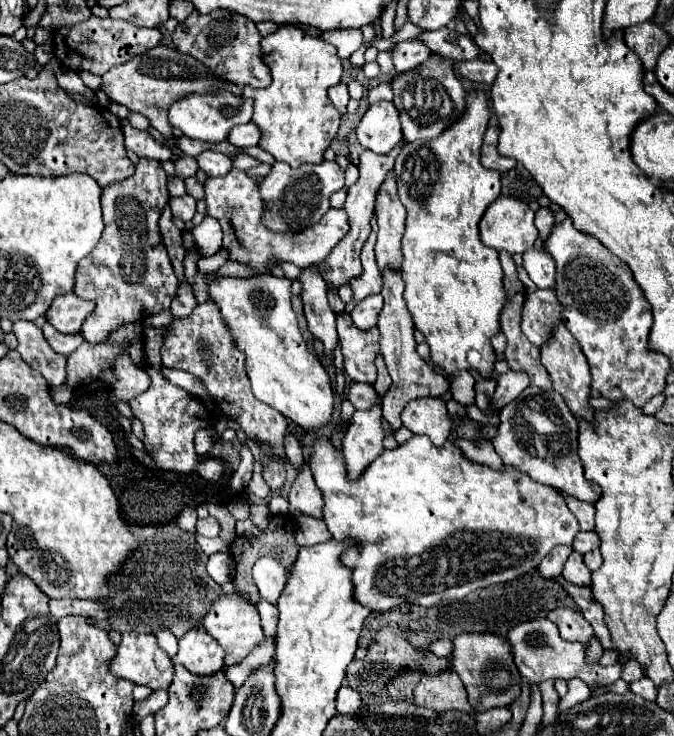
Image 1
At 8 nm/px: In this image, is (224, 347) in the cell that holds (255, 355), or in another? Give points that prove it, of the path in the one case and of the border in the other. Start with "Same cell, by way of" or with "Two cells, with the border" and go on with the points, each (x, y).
Two cells, with the border (209, 301), (216, 304), (229, 333), (232, 335), (236, 348), (245, 356), (246, 374), (251, 382), (254, 396), (272, 407)

